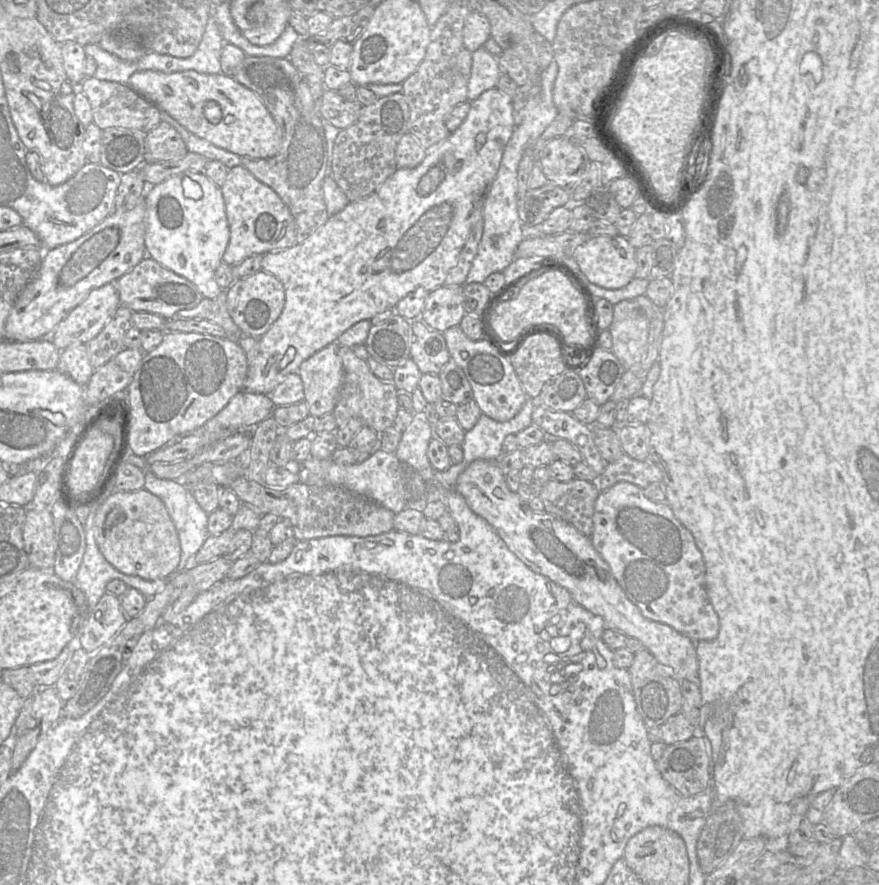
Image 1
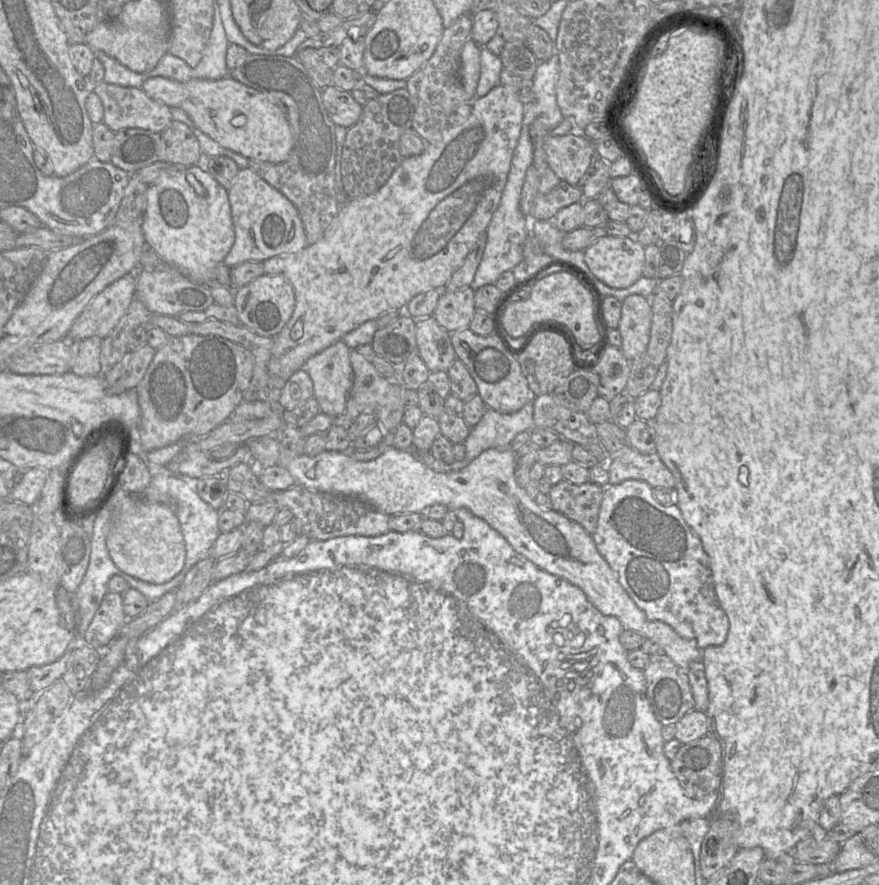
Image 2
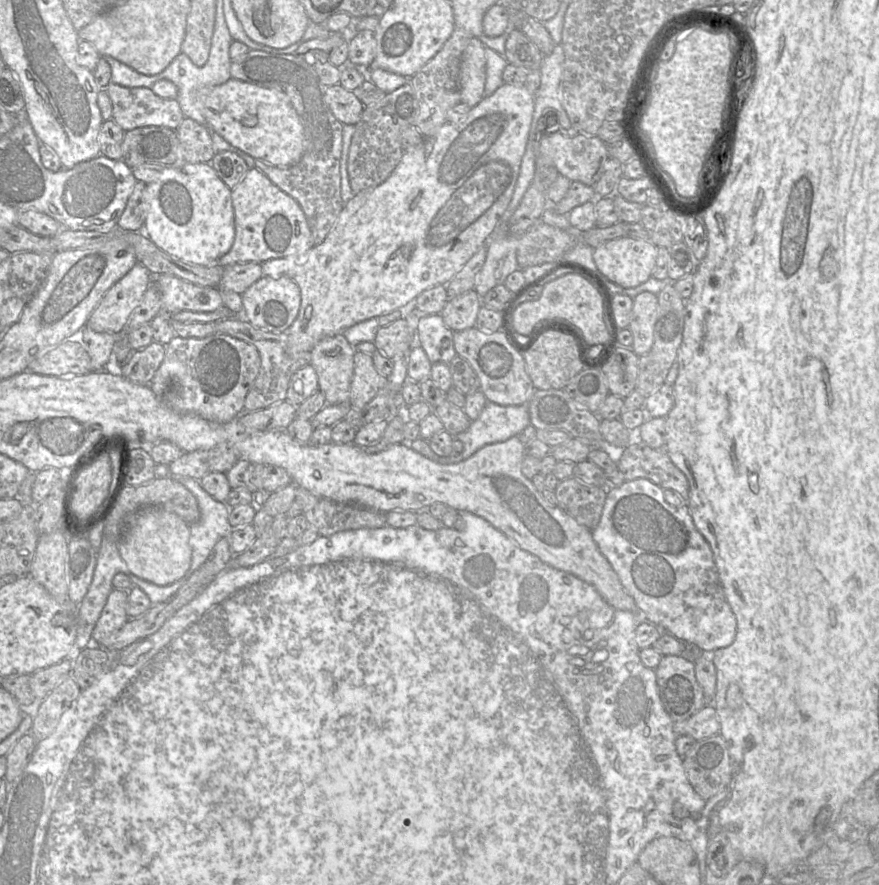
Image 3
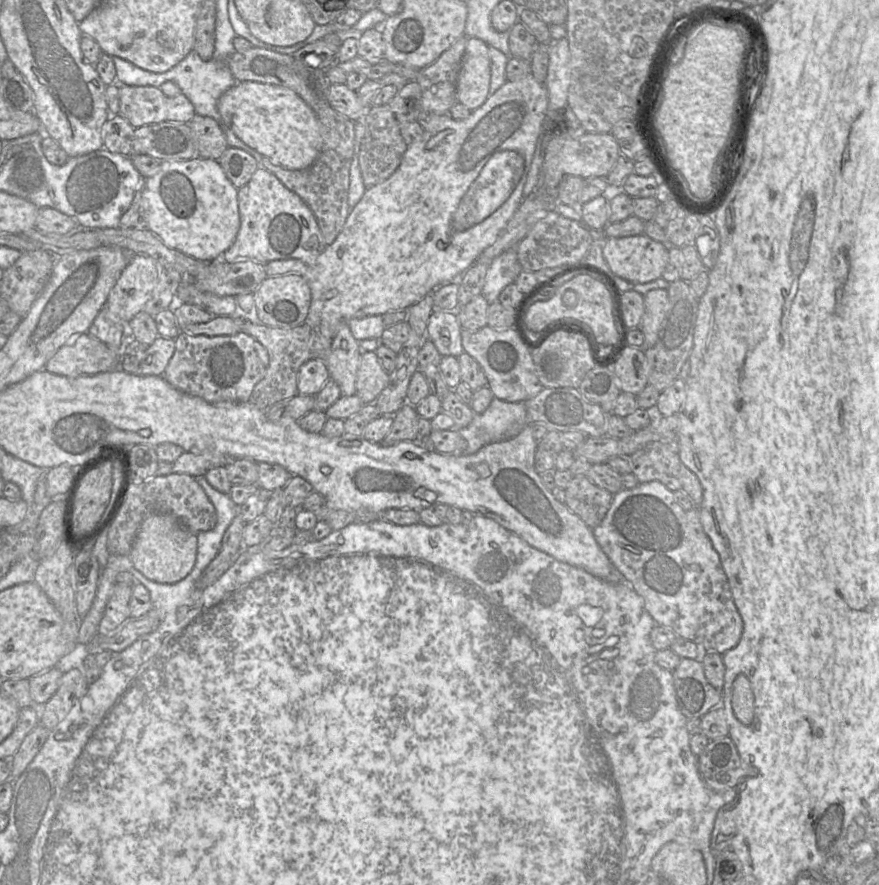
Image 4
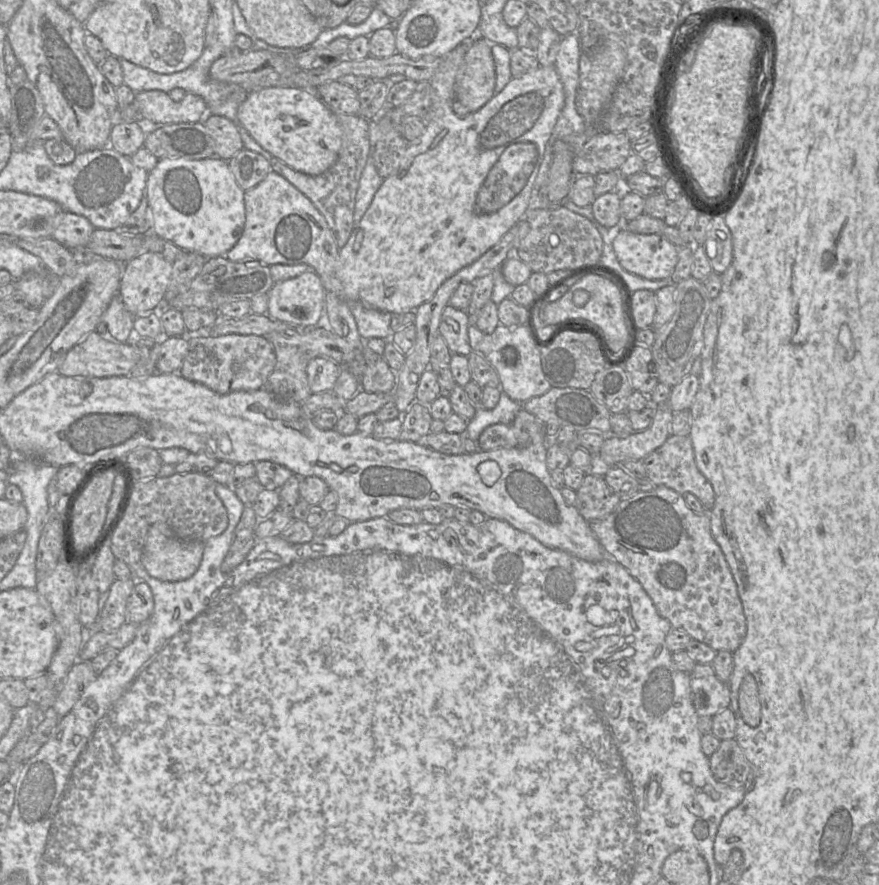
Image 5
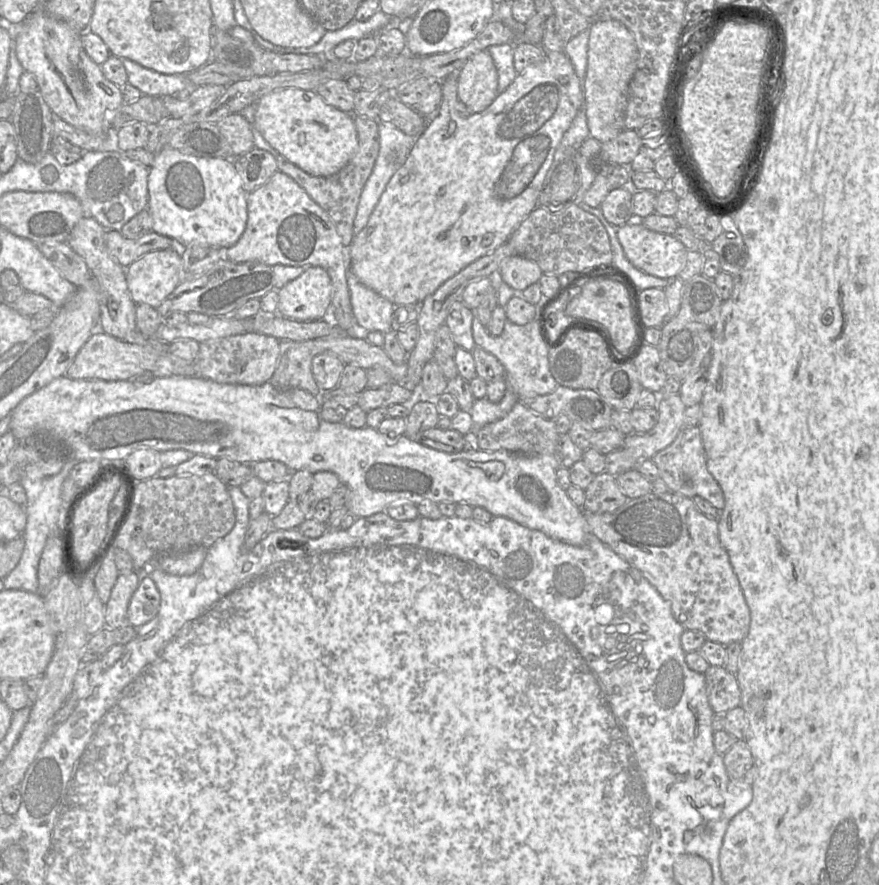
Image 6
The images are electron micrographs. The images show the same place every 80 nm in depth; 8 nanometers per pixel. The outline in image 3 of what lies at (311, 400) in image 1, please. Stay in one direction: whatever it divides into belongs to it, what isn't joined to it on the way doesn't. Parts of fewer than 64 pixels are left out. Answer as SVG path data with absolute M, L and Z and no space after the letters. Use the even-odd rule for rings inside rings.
M343 333L325 337L311 350L310 365L318 376L319 390L323 392L327 405L347 403L350 400L350 387L354 376L354 354L352 346Z

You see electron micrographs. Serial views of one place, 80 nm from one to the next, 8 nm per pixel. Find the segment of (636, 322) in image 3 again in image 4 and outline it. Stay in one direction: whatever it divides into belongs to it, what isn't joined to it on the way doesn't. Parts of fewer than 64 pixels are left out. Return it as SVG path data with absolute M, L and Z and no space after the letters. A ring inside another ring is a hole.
M654 289L644 295L644 313L638 326L644 334L644 348L650 348L656 342L668 309L669 297L666 289Z

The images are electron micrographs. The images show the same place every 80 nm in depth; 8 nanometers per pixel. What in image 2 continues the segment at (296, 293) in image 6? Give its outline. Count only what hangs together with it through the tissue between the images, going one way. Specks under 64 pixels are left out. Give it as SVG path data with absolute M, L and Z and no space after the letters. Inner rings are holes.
M262 274L248 284L234 290L234 306L240 324L254 333L276 336L291 318L295 308L295 293L290 281L283 275Z

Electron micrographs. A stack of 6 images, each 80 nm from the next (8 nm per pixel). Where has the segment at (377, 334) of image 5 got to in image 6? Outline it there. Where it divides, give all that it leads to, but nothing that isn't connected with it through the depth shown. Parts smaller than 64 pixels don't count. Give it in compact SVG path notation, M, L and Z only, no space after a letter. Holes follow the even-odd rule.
M344 246L344 263L348 268L347 282L350 291L350 302L357 325L363 332L378 331L383 334L392 330L392 315L396 306L372 289L363 285L350 270L350 248Z

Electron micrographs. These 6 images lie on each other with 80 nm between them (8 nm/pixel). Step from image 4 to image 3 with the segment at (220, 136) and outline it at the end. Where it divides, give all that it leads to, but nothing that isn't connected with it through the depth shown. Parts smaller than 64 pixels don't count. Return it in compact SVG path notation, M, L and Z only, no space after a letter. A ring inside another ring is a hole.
M184 118L176 128L182 149L183 162L209 163L216 154L211 130L191 118Z

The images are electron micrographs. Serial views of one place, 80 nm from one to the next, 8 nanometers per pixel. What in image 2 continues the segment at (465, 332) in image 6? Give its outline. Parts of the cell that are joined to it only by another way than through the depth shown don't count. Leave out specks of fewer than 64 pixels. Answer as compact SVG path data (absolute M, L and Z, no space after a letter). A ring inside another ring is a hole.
M433 316L415 319L417 350L430 372L446 371L457 358L450 333Z

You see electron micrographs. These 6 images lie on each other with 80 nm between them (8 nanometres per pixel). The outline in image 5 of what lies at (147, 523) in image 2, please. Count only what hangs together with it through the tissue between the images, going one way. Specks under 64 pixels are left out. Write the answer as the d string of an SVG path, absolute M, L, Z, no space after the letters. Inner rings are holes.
M165 523L153 524L147 534L141 563L147 573L161 581L182 581L190 578L198 570L204 552L204 542L184 541L171 535Z

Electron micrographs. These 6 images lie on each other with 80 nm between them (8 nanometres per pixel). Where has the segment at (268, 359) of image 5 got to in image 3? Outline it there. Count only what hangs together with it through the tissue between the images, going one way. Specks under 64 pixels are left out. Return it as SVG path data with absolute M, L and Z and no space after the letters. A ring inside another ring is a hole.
M220 332L203 338L175 335L166 344L164 359L148 385L158 400L175 412L193 413L209 421L226 423L236 418L244 408L246 395L259 373L260 365L257 348L233 336Z

